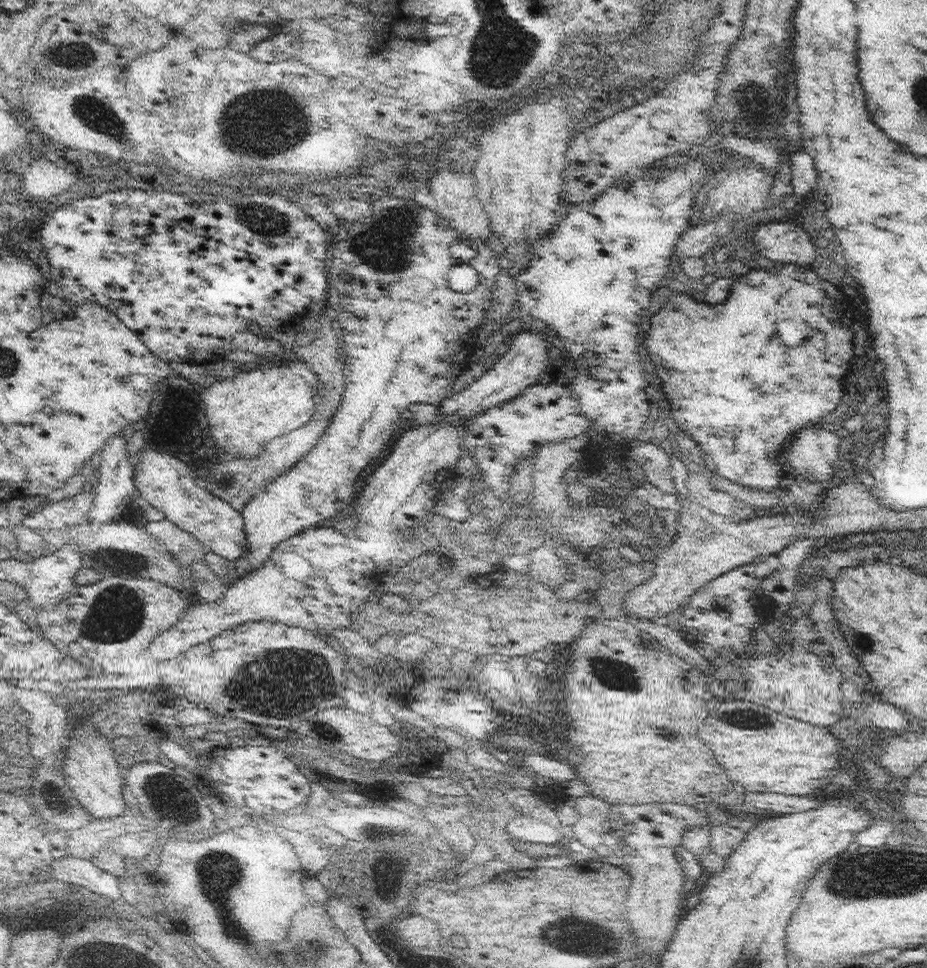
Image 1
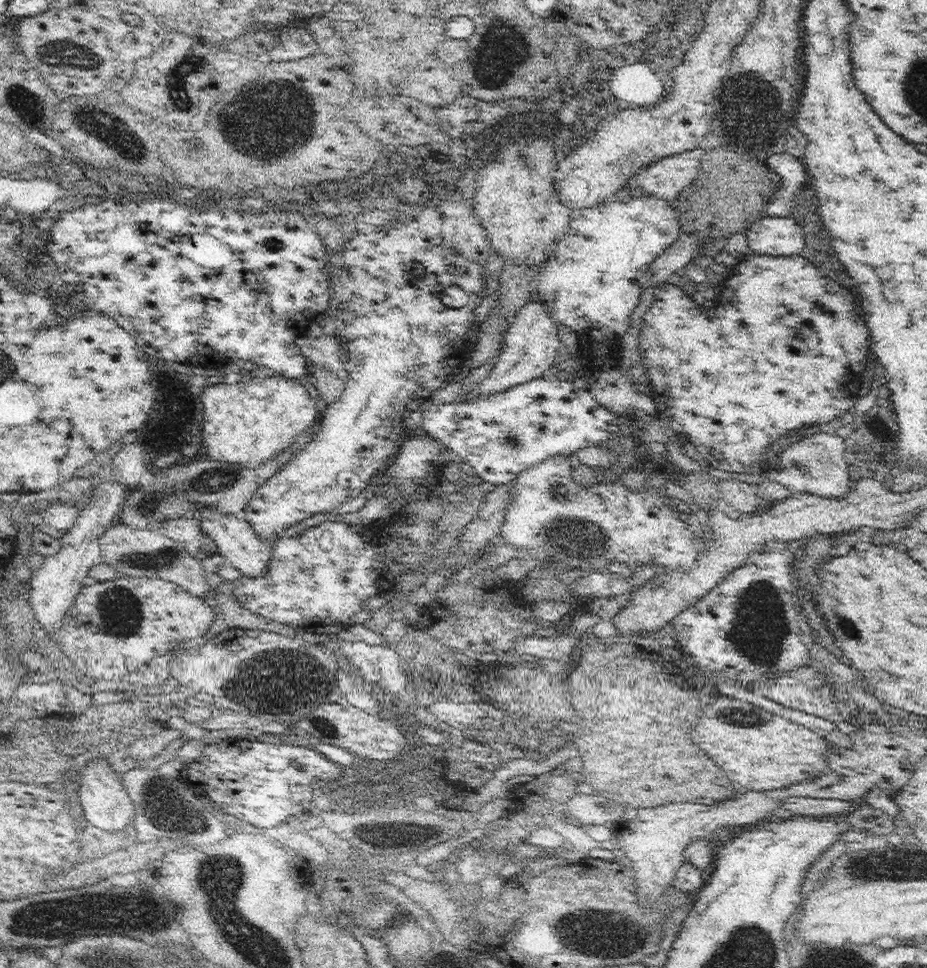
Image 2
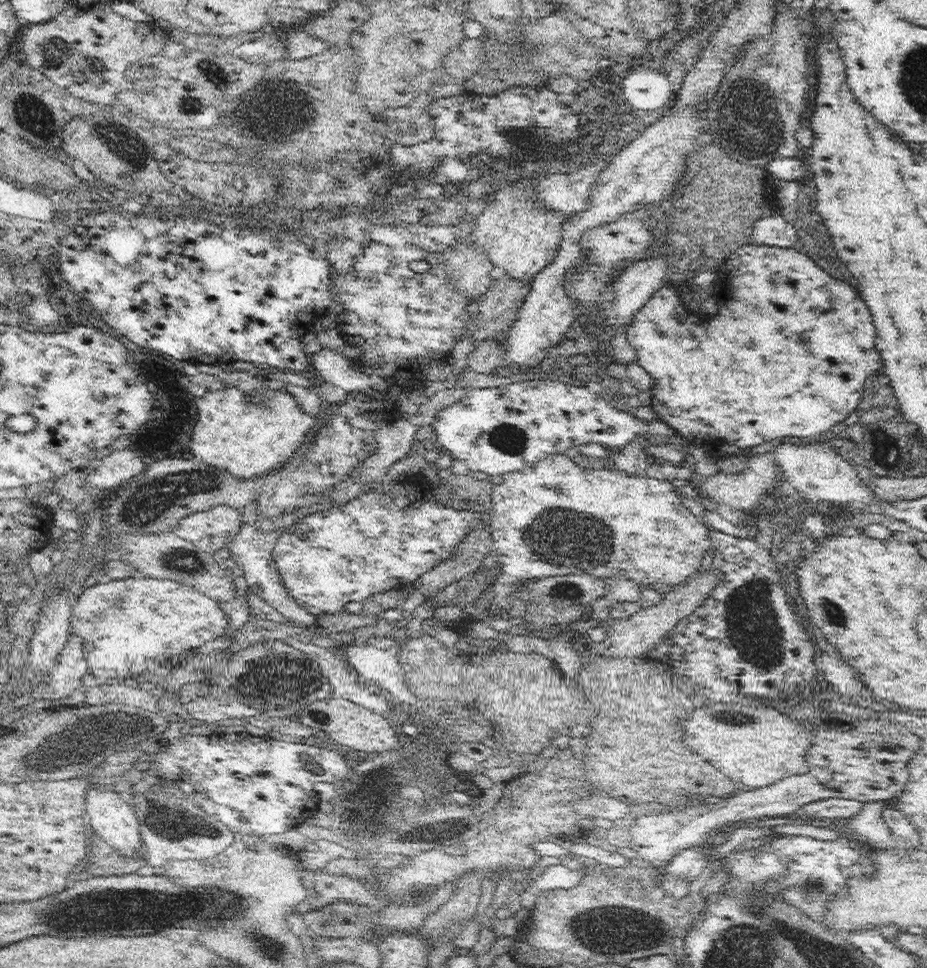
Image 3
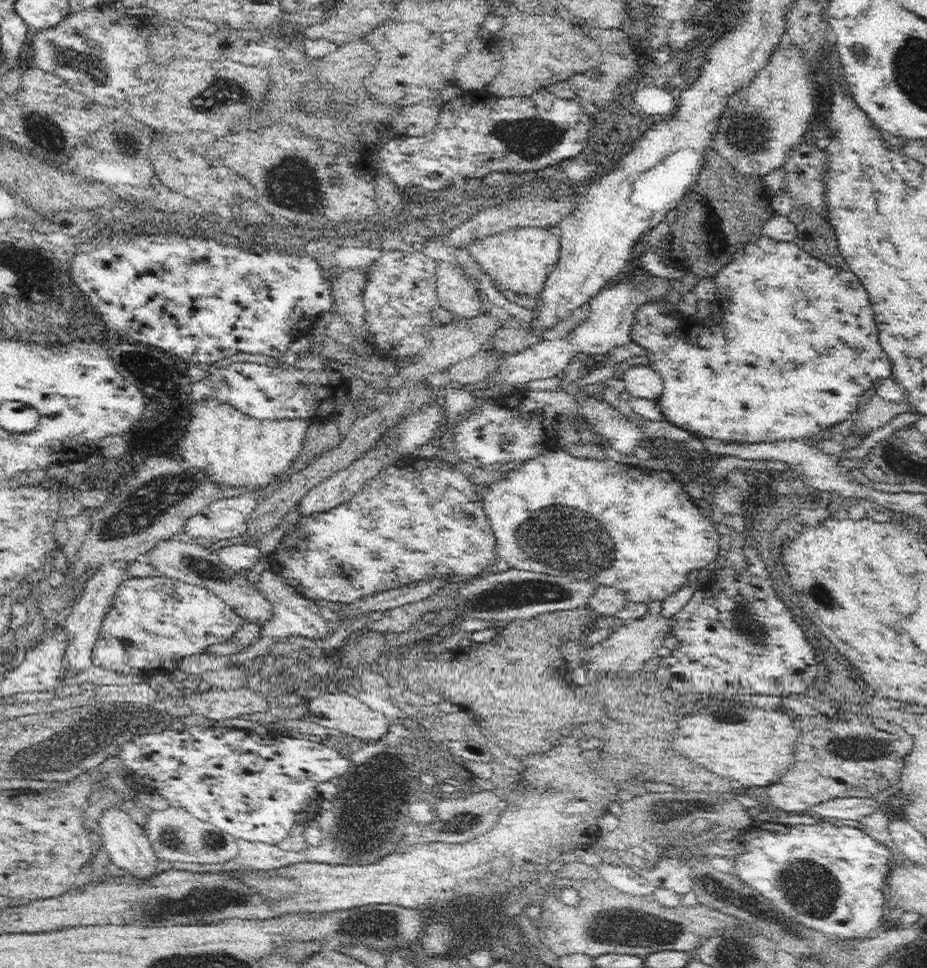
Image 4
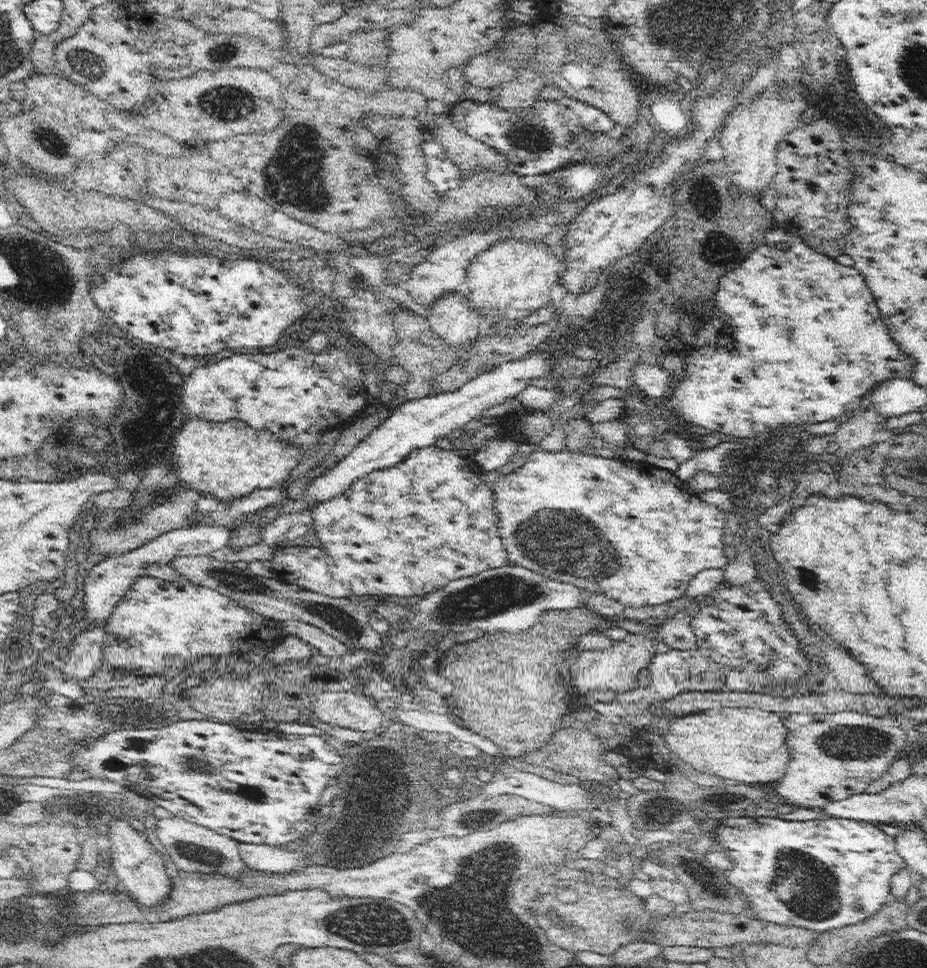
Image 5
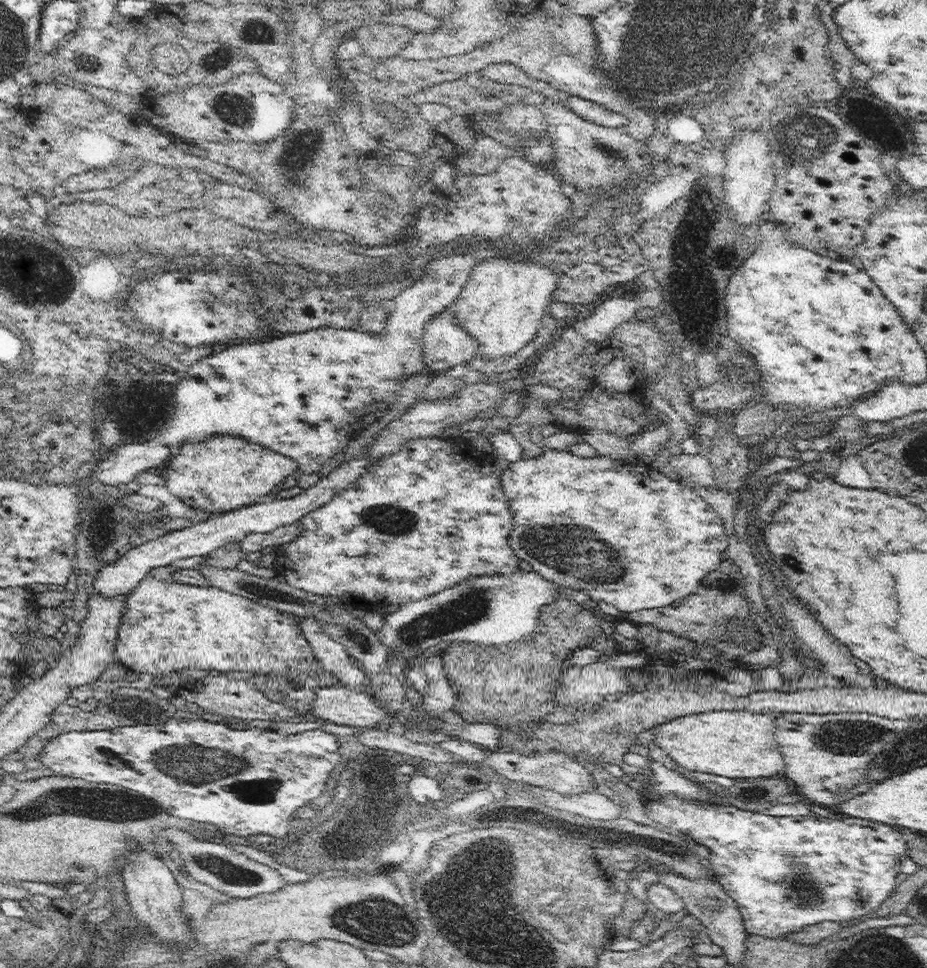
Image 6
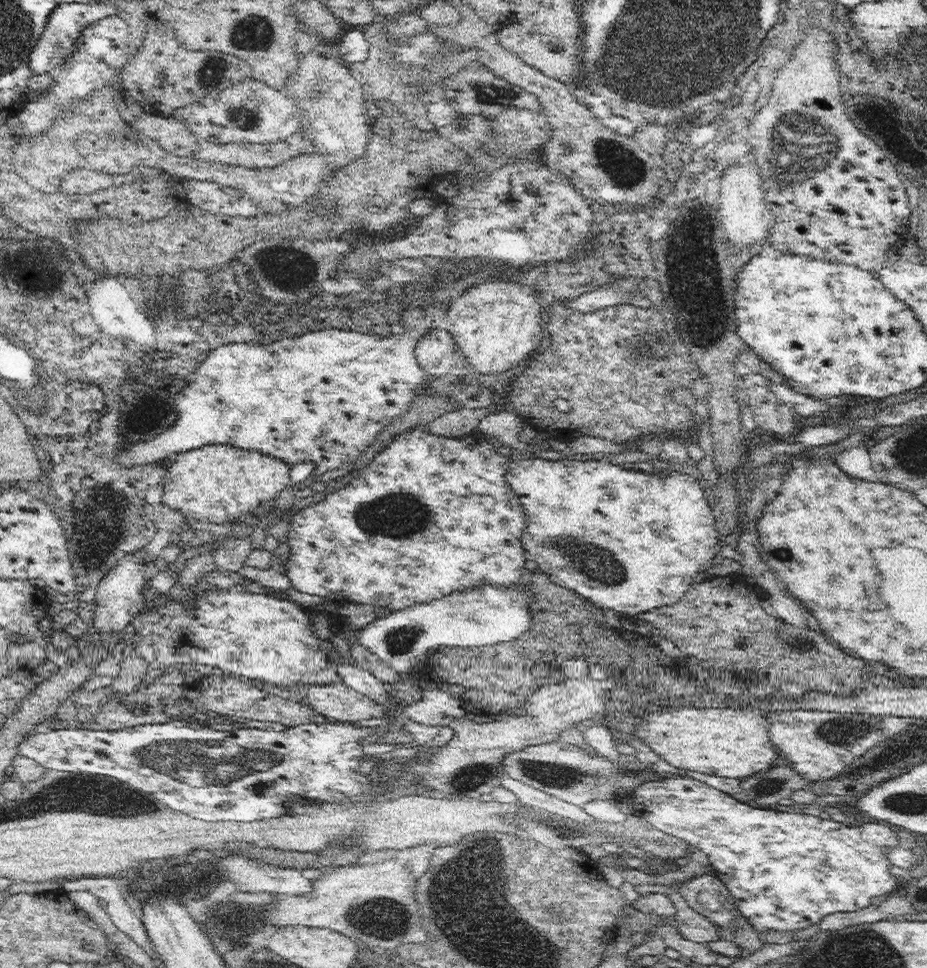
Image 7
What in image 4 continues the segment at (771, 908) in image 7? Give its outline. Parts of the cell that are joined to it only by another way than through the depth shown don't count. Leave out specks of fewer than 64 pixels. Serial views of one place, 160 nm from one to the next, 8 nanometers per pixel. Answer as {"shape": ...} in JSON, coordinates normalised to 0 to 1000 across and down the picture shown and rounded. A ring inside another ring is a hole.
{"shape":[[[824,851],[820,857],[809,857],[809,860],[797,862],[794,864],[794,867],[800,870],[805,877],[804,881],[792,886],[793,898],[798,904],[798,907],[822,925],[825,925],[828,931],[833,931],[844,943],[874,959],[890,963],[899,969],[906,969],[906,971],[933,972],[939,968],[945,967],[953,960],[957,945],[954,940],[955,921],[953,919],[953,912],[954,907],[956,907],[956,901],[958,901],[958,888],[963,884],[956,875],[941,868],[934,861],[923,855],[915,855],[915,853],[902,855],[898,851],[861,851],[861,853],[854,853],[854,855],[844,853],[844,851]]]}

